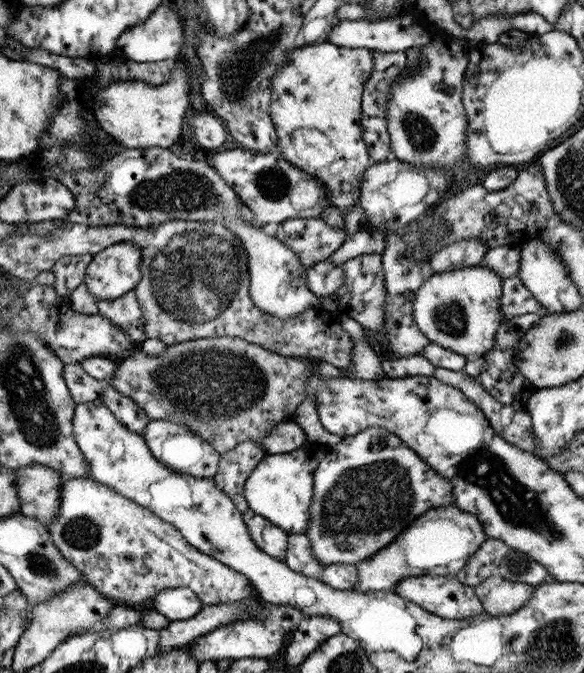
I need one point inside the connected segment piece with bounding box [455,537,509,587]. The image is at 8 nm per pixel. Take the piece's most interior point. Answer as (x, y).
(483, 563)

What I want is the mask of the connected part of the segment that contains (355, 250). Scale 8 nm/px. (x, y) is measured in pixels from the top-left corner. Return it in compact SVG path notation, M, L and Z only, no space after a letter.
M363 228L362 230L350 235L341 247L333 252L328 261L334 265L341 265L345 261L349 261L357 256L367 256L369 254L380 255L385 248L384 236L377 230L369 230Z

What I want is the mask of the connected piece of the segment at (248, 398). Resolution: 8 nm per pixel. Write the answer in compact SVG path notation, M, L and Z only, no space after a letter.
M219 336L187 340L185 342L180 342L179 344L170 345L169 347L165 346L165 351L163 351L161 355L155 355L155 357L149 357L145 355L145 353L137 351L131 356L131 358L127 358L127 360L121 359L119 365L116 366L112 377L101 382L103 385L112 386L117 392L120 392L123 396L126 396L137 406L141 407L141 410L145 412L147 418L150 418L151 420L166 420L183 425L187 430L190 430L192 433L200 436L203 440L211 443L211 446L213 446L213 448L221 455L229 449L235 448L235 446L241 446L245 441L255 443L256 447L259 447L262 450L262 454L265 455L267 454L267 450L262 448L262 438L277 423L292 422L295 407L305 399L304 388L306 387L306 378L311 373L313 373L313 370L299 360L297 361L291 357L277 355L272 351L267 351L258 345L250 344L240 338Z

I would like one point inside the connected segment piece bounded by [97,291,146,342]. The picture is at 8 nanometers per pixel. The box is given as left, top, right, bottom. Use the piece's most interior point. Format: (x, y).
(124, 312)

